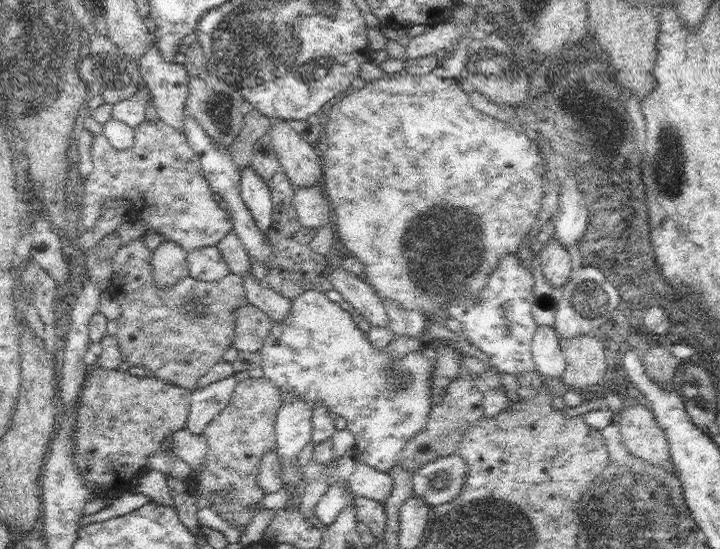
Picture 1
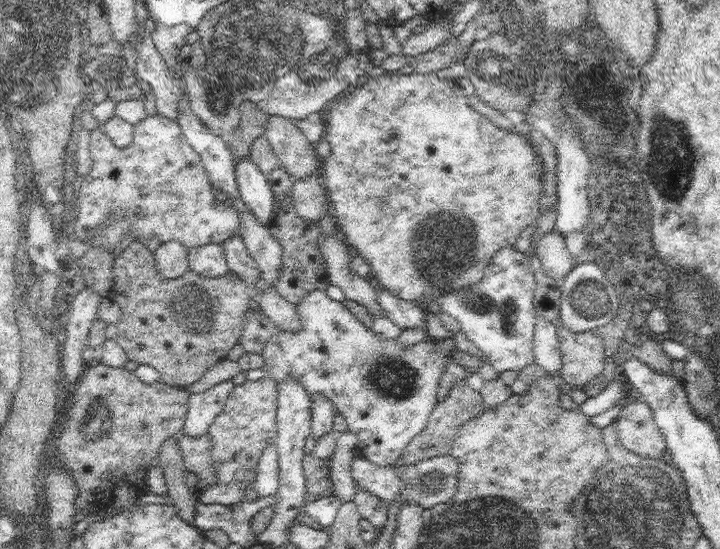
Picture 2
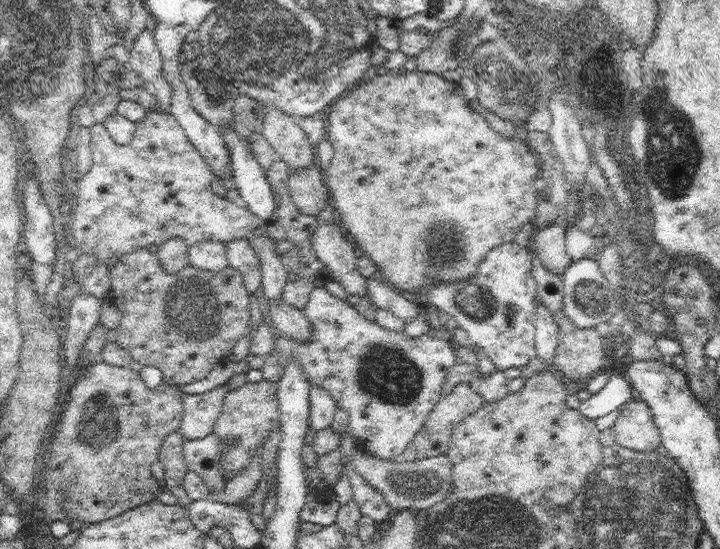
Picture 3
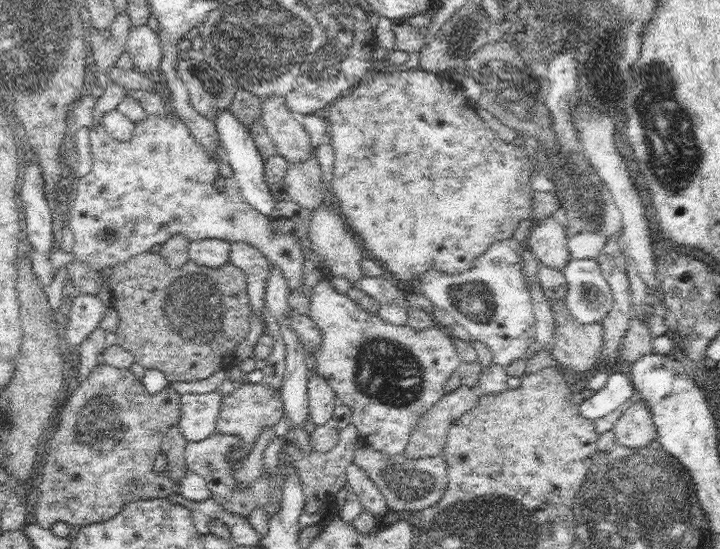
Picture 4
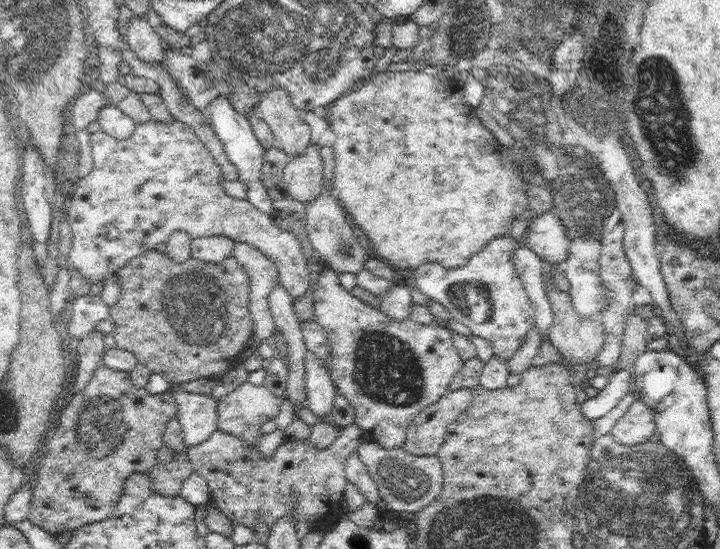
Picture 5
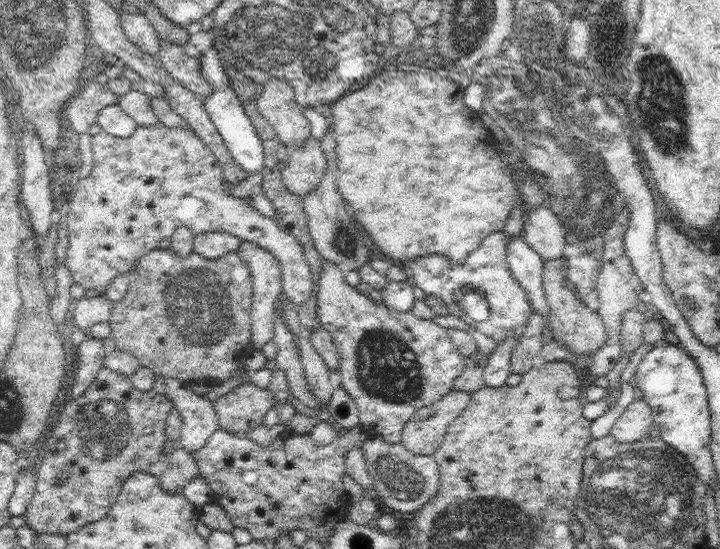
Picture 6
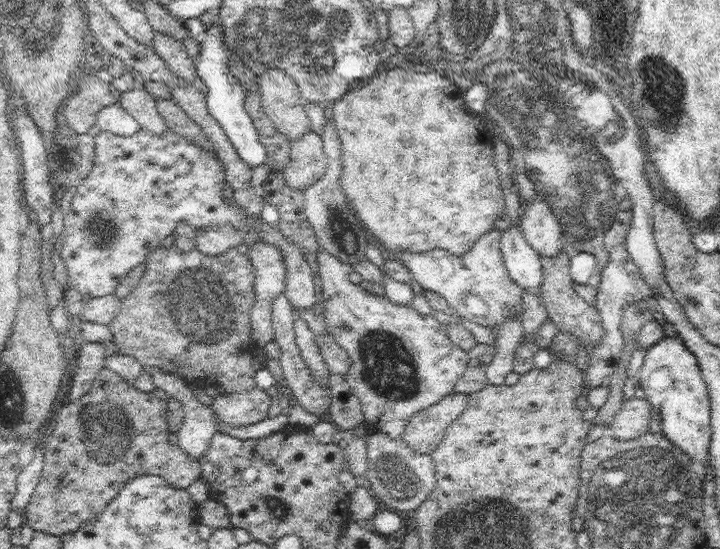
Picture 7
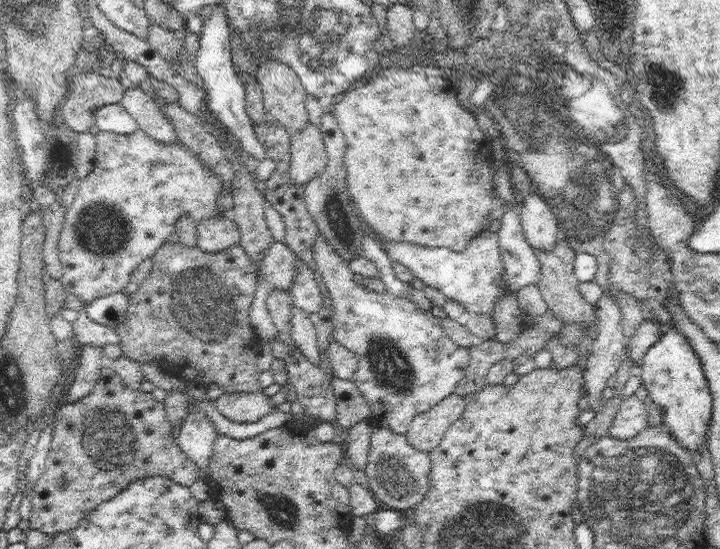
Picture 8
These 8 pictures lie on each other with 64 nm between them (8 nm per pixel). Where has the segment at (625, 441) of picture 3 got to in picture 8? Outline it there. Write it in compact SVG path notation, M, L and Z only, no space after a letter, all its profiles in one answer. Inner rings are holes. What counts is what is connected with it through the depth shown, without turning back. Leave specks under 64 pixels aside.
M642 393L625 396L608 434L626 440L648 428L648 412Z

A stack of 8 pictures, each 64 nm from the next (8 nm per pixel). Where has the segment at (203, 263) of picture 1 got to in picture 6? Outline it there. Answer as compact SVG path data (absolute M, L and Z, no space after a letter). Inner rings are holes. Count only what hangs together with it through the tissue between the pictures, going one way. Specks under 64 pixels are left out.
M204 232L196 234L193 240L193 252L209 259L220 259L225 254L235 252L242 242L229 232Z

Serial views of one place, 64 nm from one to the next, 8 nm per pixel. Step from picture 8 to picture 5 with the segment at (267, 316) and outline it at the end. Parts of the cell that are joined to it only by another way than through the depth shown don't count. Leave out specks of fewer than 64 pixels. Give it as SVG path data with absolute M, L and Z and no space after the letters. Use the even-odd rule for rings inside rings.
M238 242L233 248L233 257L244 267L249 276L249 311L253 318L253 334L258 346L273 337L276 324L270 310L269 294L278 283L277 266L254 245Z

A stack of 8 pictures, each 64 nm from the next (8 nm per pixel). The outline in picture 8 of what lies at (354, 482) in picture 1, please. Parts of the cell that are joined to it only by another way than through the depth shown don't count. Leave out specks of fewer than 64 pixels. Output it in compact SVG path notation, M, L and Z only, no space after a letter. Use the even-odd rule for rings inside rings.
M373 425L364 472L369 482L367 488L374 494L375 501L380 500L399 512L414 508L422 502L430 487L430 466L429 453L416 450L405 434L396 434L384 425Z

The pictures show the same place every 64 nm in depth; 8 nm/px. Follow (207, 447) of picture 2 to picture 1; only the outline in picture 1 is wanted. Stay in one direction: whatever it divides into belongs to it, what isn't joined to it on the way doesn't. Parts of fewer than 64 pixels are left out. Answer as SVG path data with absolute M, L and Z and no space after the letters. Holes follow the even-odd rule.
M188 427L177 430L172 435L173 454L187 462L193 470L193 476L199 477L204 468L206 451L208 450L206 436L194 434Z

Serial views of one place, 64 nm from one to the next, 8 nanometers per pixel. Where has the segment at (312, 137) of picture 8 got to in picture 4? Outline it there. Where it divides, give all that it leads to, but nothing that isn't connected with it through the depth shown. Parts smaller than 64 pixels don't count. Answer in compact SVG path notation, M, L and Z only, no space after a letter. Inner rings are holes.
M315 150L306 162L289 163L284 182L292 200L305 209L312 212L323 204L324 183L322 183L322 170Z

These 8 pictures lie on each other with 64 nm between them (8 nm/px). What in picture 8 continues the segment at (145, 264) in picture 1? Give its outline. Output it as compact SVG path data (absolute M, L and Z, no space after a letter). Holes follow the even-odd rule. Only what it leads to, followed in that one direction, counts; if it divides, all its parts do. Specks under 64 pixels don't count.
M180 241L174 243L164 243L153 256L152 270L141 282L138 283L137 289L129 296L127 302L125 320L122 326L116 327L116 333L120 337L120 347L123 355L134 360L138 364L150 363L152 360L161 361L166 367L175 371L183 379L190 378L204 384L220 385L228 393L238 392L256 392L262 390L260 387L259 376L262 373L258 367L257 356L261 348L261 342L249 319L249 310L256 292L258 270L254 268L250 257L240 246L240 243L233 244L230 248L220 252L204 252L200 247L195 245L190 248Z

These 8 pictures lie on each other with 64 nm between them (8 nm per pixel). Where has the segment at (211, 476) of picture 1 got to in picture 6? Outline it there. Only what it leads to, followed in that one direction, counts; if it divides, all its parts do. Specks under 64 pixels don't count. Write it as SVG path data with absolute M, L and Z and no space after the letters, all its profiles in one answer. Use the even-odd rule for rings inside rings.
M250 383L235 387L232 392L213 402L213 406L220 428L240 435L260 426L265 415L277 403L269 388Z

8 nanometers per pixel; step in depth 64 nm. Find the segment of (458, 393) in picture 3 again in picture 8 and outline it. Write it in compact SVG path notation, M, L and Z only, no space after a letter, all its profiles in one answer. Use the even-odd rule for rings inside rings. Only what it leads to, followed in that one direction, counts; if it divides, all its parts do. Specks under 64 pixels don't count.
M452 394L432 410L418 414L405 432L408 442L422 452L434 450L448 427L462 416L466 406L465 396Z

